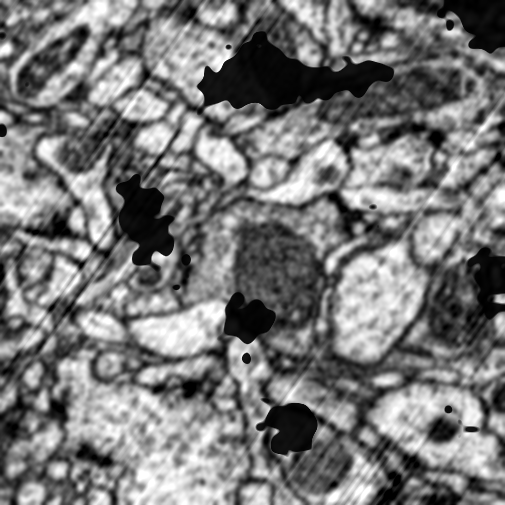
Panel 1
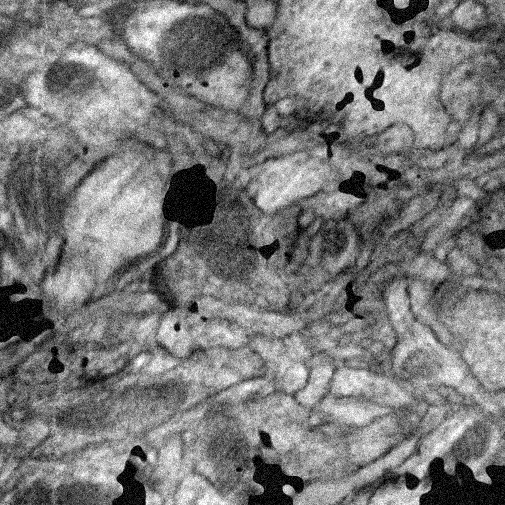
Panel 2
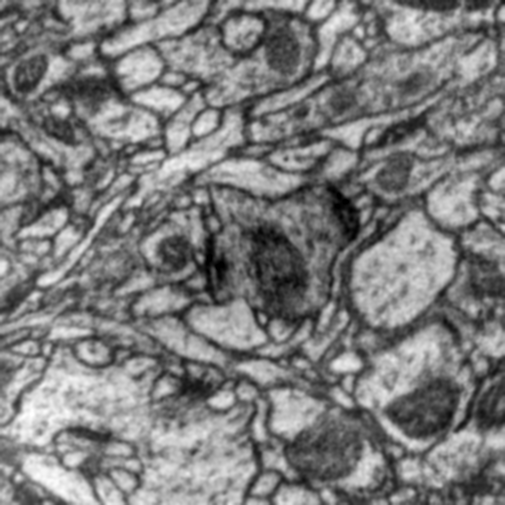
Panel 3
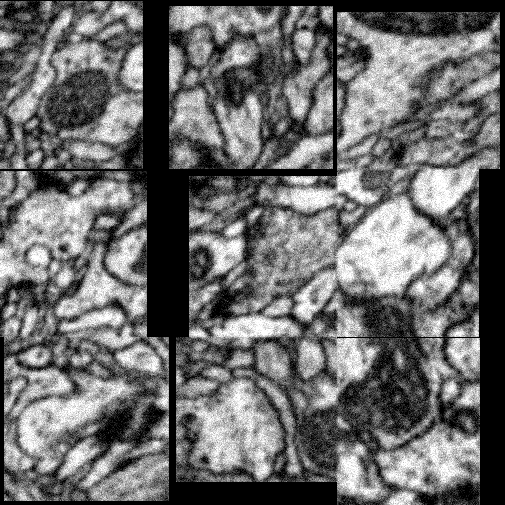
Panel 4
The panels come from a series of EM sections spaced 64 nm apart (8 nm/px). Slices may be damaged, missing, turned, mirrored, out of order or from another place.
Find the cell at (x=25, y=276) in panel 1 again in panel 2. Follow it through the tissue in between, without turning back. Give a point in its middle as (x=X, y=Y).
(x=463, y=264)

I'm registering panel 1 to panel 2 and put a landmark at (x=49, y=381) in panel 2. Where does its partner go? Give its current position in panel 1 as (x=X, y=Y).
(x=470, y=131)

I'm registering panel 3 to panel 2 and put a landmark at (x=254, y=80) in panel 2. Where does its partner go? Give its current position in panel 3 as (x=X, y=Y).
(x=266, y=421)

